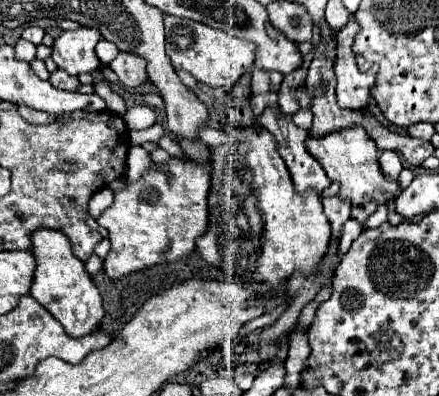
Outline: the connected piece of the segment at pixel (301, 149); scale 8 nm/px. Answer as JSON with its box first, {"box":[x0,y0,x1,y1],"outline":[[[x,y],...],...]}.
{"box":[257,109,331,195],"outline":[[[279,109],[263,111],[261,117],[257,117],[257,121],[259,121],[259,125],[261,125],[263,129],[267,129],[267,131],[275,137],[277,147],[279,147],[279,155],[283,157],[283,161],[285,161],[289,173],[291,173],[291,179],[293,179],[295,191],[301,193],[301,191],[307,191],[307,189],[315,189],[315,191],[321,195],[321,191],[323,191],[325,187],[329,187],[331,181],[329,181],[329,177],[325,175],[323,167],[317,163],[317,159],[315,159],[315,157],[307,151],[307,147],[305,147],[307,131],[301,129],[301,127],[297,127],[297,125],[295,125],[291,119],[287,119],[285,115],[281,115]]]}

